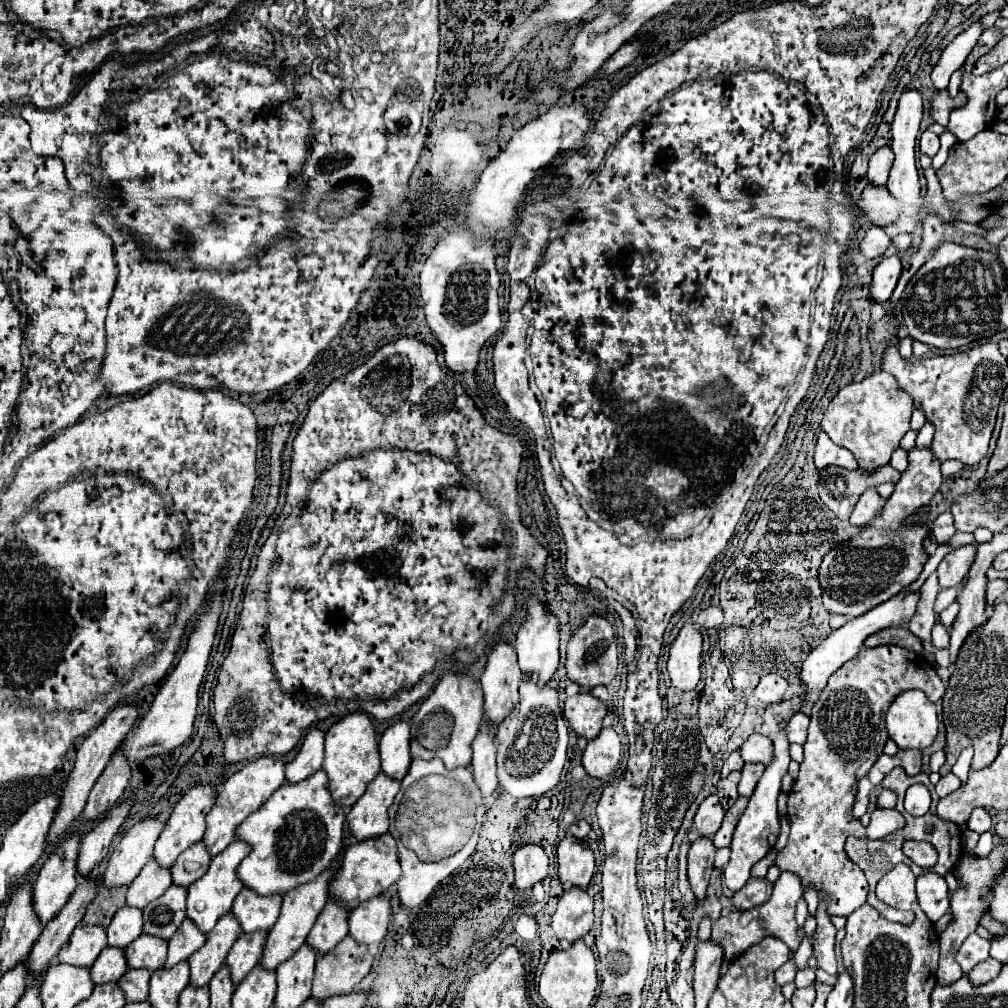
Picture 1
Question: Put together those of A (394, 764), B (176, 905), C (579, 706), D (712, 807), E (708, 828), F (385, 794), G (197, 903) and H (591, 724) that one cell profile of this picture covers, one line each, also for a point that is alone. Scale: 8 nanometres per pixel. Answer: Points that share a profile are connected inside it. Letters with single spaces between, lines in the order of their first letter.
A
B
C H
D E
F
G

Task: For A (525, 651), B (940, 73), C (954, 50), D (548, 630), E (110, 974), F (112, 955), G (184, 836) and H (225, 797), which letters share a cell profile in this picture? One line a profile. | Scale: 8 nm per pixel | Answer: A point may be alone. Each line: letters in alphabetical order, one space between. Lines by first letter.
A D
B C
E F
G
H

